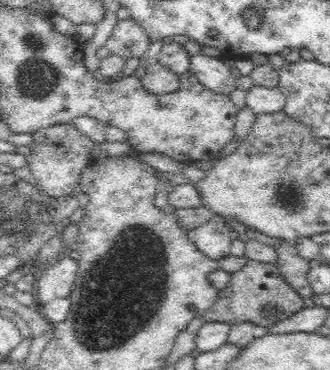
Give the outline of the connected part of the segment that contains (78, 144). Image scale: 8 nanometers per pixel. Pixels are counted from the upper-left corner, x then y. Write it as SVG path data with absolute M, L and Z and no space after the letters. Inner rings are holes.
M72 123L50 126L32 134L32 154L26 157L28 168L36 178L37 189L44 194L48 202L54 202L65 196L72 195L78 188L83 169L89 166L95 143L88 135L81 134Z

